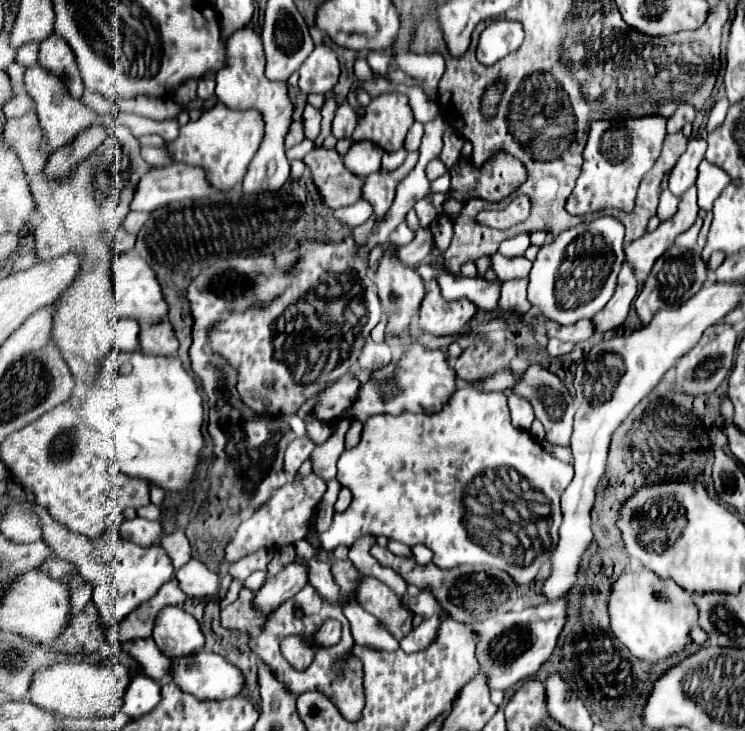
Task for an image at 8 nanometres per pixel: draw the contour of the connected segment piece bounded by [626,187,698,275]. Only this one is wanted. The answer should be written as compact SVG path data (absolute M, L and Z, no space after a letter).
M696 187L688 189L680 199L678 213L660 223L660 227L654 233L646 233L640 239L626 245L626 263L632 267L636 275L648 275L656 259L666 253L674 245L674 239L690 229L698 217L698 205L696 205Z

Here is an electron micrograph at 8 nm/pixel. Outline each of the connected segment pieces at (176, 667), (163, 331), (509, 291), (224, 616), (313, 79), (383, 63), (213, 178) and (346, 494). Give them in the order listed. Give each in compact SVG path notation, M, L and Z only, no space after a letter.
M204 651L204 659L202 659L202 653L196 653L192 657L182 657L180 661L172 661L170 675L172 675L172 681L182 691L188 691L198 699L230 699L234 695L240 695L246 685L242 671L232 663L228 663L222 655L212 651Z
M162 321L158 325L150 325L140 331L140 347L146 355L172 357L176 355L180 343L174 335L172 325L168 321Z
M526 279L506 281L506 283L502 285L502 291L500 291L498 309L500 309L500 311L528 313L532 305L530 305L530 301L528 301L528 297L526 297L526 287L528 287L528 281L526 281Z
M242 589L238 599L228 605L226 609L220 611L220 625L224 629L236 629L236 631L252 631L258 629L262 631L262 625L268 621L268 615L264 613L262 617L258 617L258 613L254 613L254 591L250 589Z
M320 43L308 55L308 59L300 65L300 89L302 93L328 93L338 83L340 63L336 53L326 45Z
M372 51L366 55L366 61L368 65L376 71L376 73L386 73L390 67L392 67L392 57L390 53L382 53L382 51Z
M216 103L214 107L204 111L198 121L190 121L188 125L180 127L178 139L174 143L168 143L166 147L172 153L174 161L204 167L208 173L208 181L216 189L230 191L234 185L242 181L254 153L262 143L262 137L264 121L256 109L234 111L222 103Z
M342 486L340 493L338 493L338 499L334 505L335 511L342 512L346 510L346 507L350 505L350 501L352 501L352 494L350 493L350 490Z

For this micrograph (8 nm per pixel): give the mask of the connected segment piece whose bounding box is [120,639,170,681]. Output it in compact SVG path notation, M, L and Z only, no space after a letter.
M136 639L136 641L124 643L120 649L130 653L144 667L144 673L148 673L152 679L162 681L168 677L170 661L158 651L152 639Z

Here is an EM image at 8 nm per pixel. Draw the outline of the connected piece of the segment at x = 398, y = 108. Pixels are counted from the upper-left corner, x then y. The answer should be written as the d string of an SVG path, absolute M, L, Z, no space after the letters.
M380 94L366 107L366 115L358 123L352 139L370 139L384 151L398 151L404 145L406 133L414 123L408 97L397 99L394 94Z

